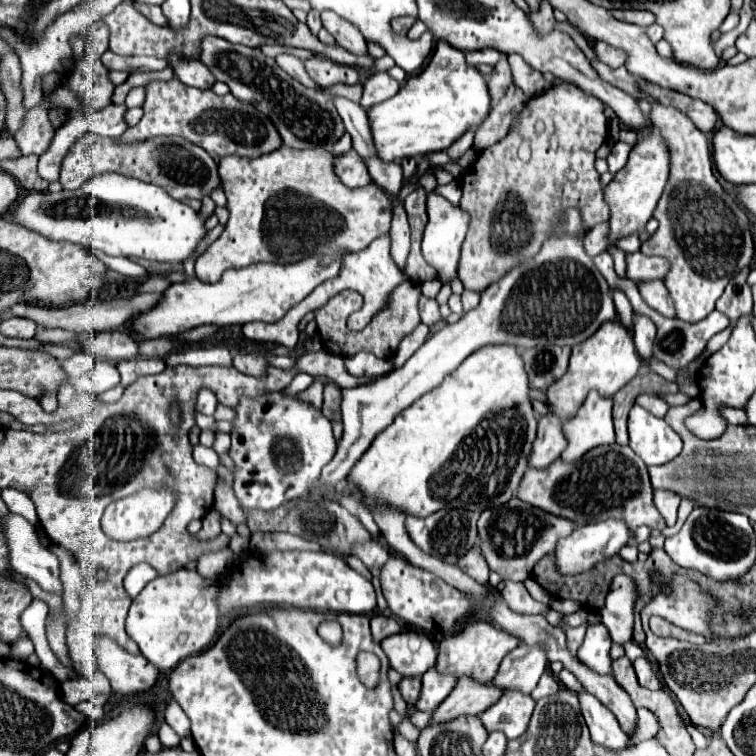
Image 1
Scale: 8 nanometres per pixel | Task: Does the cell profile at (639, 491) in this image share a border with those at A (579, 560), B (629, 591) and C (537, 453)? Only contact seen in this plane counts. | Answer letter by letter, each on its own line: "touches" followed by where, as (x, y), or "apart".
A: touches (607, 519)
B: apart
C: touches (545, 467)

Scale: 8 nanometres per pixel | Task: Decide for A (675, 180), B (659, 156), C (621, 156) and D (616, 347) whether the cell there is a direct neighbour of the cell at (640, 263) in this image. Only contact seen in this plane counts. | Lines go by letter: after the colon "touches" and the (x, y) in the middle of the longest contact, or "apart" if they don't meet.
A: touches (660, 257)
B: touches (625, 265)
C: apart
D: apart

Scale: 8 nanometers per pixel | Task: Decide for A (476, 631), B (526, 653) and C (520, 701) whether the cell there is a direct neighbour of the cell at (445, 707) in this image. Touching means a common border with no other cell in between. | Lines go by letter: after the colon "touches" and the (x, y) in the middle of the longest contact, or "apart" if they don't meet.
A: touches (473, 680)
B: touches (496, 687)
C: touches (491, 705)

